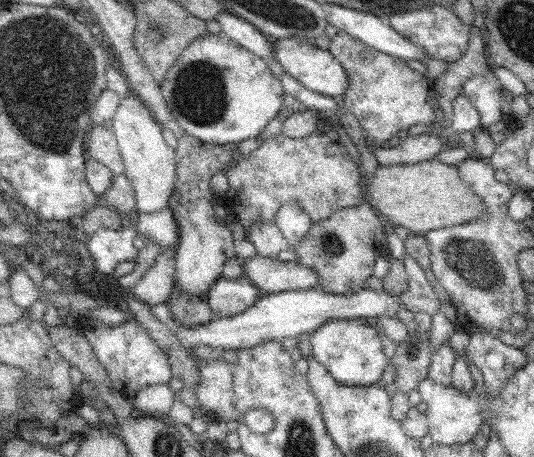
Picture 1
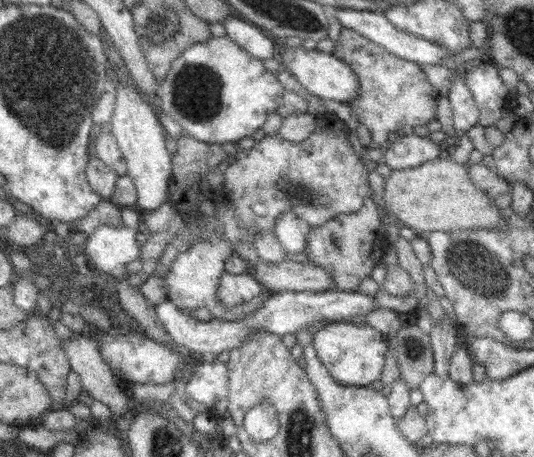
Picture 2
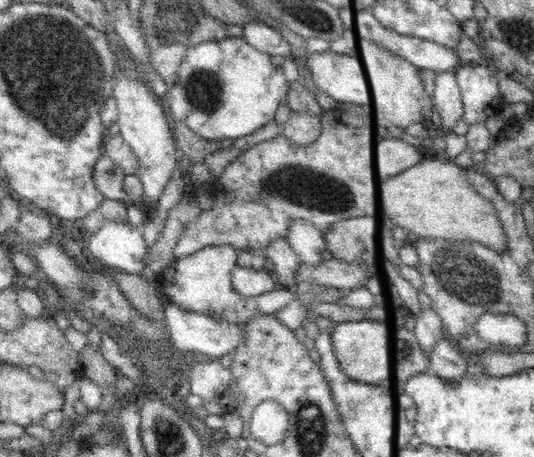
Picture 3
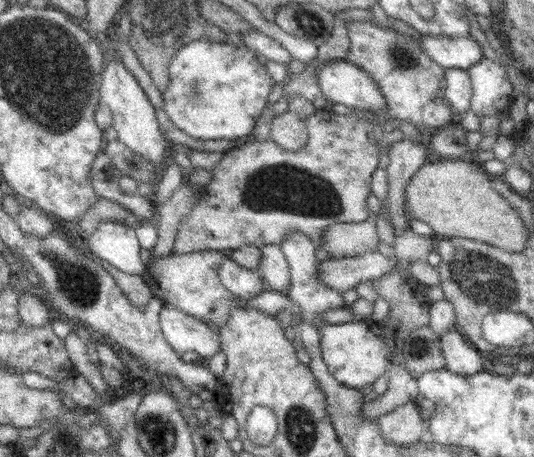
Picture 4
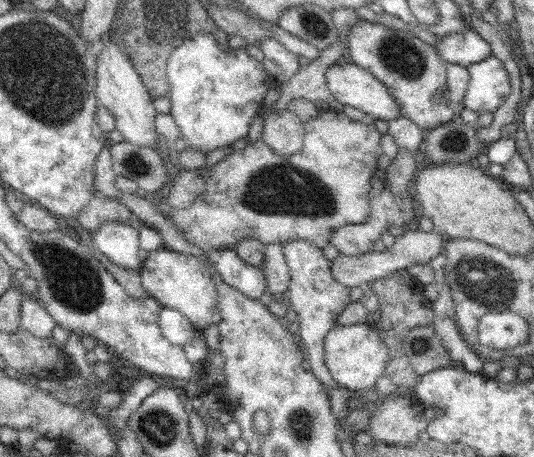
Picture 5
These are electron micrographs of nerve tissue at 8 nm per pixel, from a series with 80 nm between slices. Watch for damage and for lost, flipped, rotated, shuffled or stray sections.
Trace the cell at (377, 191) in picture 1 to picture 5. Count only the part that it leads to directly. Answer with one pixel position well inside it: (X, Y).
(466, 204)

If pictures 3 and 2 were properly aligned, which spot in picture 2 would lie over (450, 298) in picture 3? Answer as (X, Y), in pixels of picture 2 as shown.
(465, 296)

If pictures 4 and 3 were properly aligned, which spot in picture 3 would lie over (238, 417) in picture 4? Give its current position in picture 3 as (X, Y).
(245, 416)

